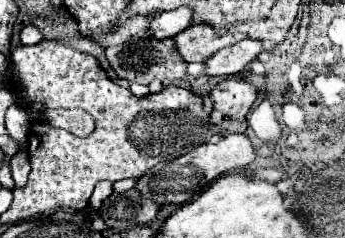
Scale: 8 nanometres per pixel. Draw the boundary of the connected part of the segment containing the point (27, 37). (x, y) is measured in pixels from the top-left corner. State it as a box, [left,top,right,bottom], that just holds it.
[19,25,43,45]

